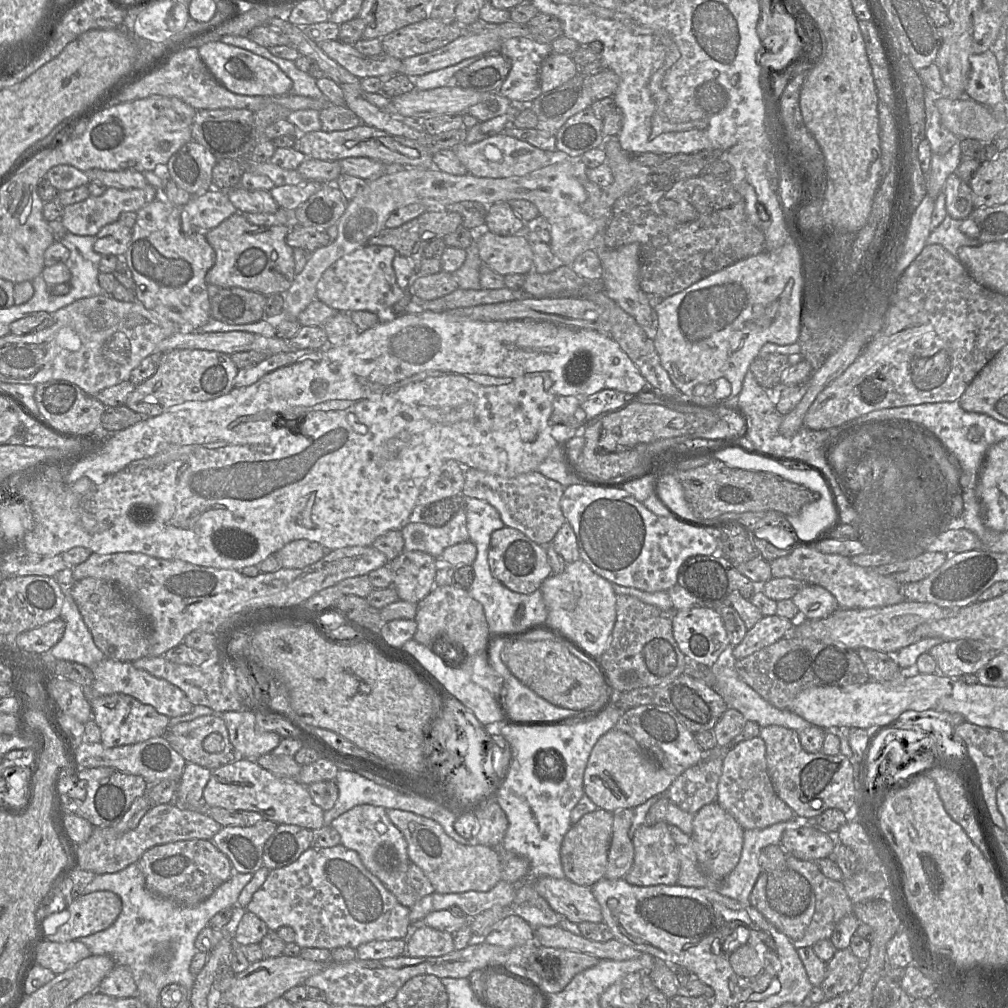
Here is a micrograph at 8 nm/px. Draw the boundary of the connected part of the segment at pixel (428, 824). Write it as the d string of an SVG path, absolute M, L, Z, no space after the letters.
M387 809L386 812L391 822L405 837L410 861L422 869L435 892L485 892L502 880L502 864L497 849L481 844L457 843L446 834L440 824L412 812L398 809Z

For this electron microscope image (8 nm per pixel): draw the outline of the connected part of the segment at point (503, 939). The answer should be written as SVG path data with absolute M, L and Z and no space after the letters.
M509 914L492 929L485 942L505 948L534 943L534 930L520 916Z

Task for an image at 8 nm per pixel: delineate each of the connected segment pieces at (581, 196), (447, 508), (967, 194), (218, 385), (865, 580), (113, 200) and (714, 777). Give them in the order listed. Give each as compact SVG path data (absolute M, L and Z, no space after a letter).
M568 159L537 169L524 176L511 176L507 178L486 178L471 174L459 176L448 174L437 168L405 168L406 170L392 174L383 174L378 178L368 180L364 190L348 202L346 211L336 223L338 231L336 240L327 246L313 251L303 270L294 277L291 286L284 293L284 316L282 317L297 319L298 315L316 299L317 283L324 271L344 255L366 246L372 236L385 228L386 220L392 212L410 204L422 204L427 210L445 210L448 205L462 201L477 201L484 205L491 205L496 202L508 202L509 204L509 201L517 199L528 200L537 207L539 215L543 216L550 226L551 240L549 245L553 254L563 265L571 267L578 255L588 249L592 249L594 236L601 230L605 232L608 225L606 217L594 220L581 210L580 206L586 200L587 194L579 178L576 176L577 163L578 161L574 161L574 159Z
M456 495L436 501L426 506L415 506L415 515L410 521L419 521L430 526L441 527L464 507L463 495Z
M955 173L948 176L942 192L945 194L947 214L952 218L963 220L975 209L969 184Z
M174 349L163 353L157 371L135 389L125 406L143 417L154 417L188 401L207 401L229 393L239 369L230 356L202 349Z
M800 544L790 554L774 559L770 562L771 575L773 578L790 577L802 580L810 585L818 585L828 590L837 600L839 609L867 609L884 607L905 601L902 594L902 584L891 577L877 573L874 568L858 566L849 557L838 554L822 553L815 548L815 544Z
M150 184L142 189L107 188L101 196L90 195L81 202L65 206L61 222L72 234L95 237L104 226L118 221L123 212L137 212L156 198L158 198L158 191Z
M723 758L701 760L675 777L666 796L680 809L695 815L704 805L716 801L722 767Z

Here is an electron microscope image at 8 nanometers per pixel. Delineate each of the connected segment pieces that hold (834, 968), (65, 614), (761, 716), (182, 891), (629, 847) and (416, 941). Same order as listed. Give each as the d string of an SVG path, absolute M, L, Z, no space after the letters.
M849 948L837 950L826 963L825 978L819 986L826 999L853 990L859 983L863 966Z
M63 588L64 603L60 619L65 622L62 638L49 651L57 660L66 660L92 667L106 658L96 646L79 609L71 596L70 588Z
M731 644L727 646L712 667L709 668L713 678L713 689L721 695L728 708L738 710L745 717L746 721L754 721L758 723L761 728L776 725L795 730L796 732L801 732L812 726L811 723L794 712L788 709L778 709L773 706L752 689L735 670L737 659L733 655L733 648L734 647Z
M191 839L157 845L138 860L150 892L172 899L184 906L194 906L211 896L234 869L228 857L211 840Z
M618 809L613 813L613 826L607 857L605 878L623 878L631 869L634 861L634 846L629 830L634 818L634 809Z
M427 925L417 927L406 942L411 957L438 957L455 950L452 934Z

